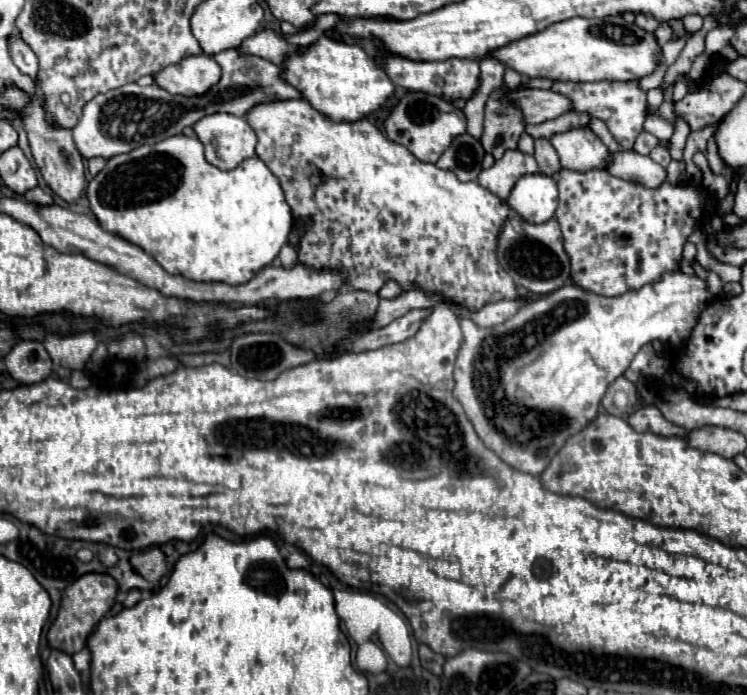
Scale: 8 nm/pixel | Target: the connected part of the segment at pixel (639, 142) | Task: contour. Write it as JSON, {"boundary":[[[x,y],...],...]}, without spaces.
{"boundary":[[[640,132],[640,136],[636,138],[636,142],[634,142],[634,152],[638,152],[638,154],[648,154],[654,146],[658,146],[658,138],[656,136],[652,136],[652,134],[648,134],[648,132]]]}

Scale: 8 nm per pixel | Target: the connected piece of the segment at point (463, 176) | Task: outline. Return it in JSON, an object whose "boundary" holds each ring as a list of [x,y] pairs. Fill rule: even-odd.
{"boundary":[[[462,134],[454,138],[450,148],[436,162],[436,166],[454,172],[460,180],[476,180],[482,170],[482,158],[482,144],[470,134]]]}

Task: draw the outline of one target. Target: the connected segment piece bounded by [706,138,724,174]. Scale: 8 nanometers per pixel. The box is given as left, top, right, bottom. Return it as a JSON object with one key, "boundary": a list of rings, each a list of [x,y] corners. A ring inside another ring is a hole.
{"boundary":[[[710,138],[710,142],[708,142],[706,158],[708,158],[708,166],[710,166],[710,170],[712,170],[714,174],[722,174],[722,172],[724,172],[724,164],[722,164],[722,160],[720,160],[720,158],[718,158],[718,154],[716,154],[714,138]]]}

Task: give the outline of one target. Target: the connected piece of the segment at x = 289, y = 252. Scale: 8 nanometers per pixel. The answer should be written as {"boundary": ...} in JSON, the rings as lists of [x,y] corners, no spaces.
{"boundary":[[[286,244],[286,246],[280,250],[280,260],[282,260],[284,268],[292,268],[292,266],[296,264],[296,260],[298,260],[296,250],[294,250],[290,244]]]}

